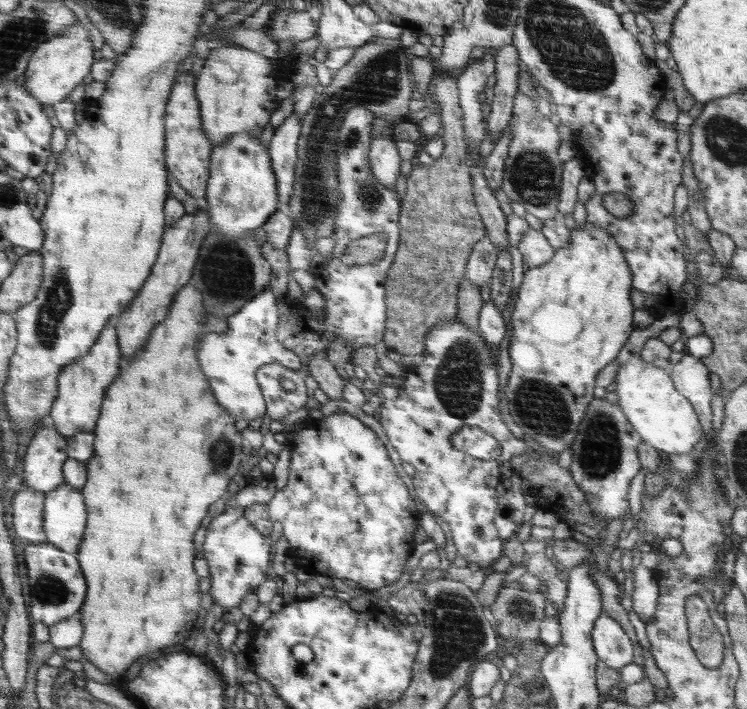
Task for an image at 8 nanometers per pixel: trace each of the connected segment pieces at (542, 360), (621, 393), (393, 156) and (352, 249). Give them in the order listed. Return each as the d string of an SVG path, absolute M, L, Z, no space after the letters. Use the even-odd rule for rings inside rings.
M586 222L586 227L575 227L574 229L572 229L571 241L568 243L568 246L566 248L555 249L554 256L546 264L525 269L524 278L518 290L518 299L515 302L514 311L511 315L511 322L513 324L513 335L509 342L509 352L510 360L512 361L512 372L510 372L510 379L508 380L508 385L505 387L506 398L508 399L508 412L510 412L510 414L512 415L512 420L514 421L514 424L518 426L520 430L522 430L524 435L530 436L530 438L532 438L534 442L537 442L538 444L540 444L540 446L544 446L544 448L548 448L548 450L550 450L550 453L556 456L561 454L563 450L571 448L571 446L573 445L580 424L582 420L586 417L587 410L590 408L591 403L594 401L593 391L595 388L596 377L598 377L600 370L603 370L606 366L608 366L608 364L610 364L610 362L612 362L612 360L614 360L614 358L616 358L616 356L618 356L618 352L620 352L620 349L624 346L624 344L626 344L628 337L632 334L632 331L634 331L635 310L634 306L632 306L632 302L630 302L630 290L632 290L633 285L633 273L626 259L626 251L624 251L618 245L618 243L616 243L615 240L616 238L610 233L610 231L604 230L599 226L593 226L593 224L590 224L589 222Z
M640 358L632 359L618 367L614 382L614 392L619 397L617 404L644 442L669 454L691 452L704 432L703 426L691 401L680 395L668 370Z
M376 137L371 141L370 154L371 166L379 182L395 190L402 160L392 140L388 140L388 137Z
M382 233L367 235L347 246L343 260L348 266L374 264L384 256L386 243Z

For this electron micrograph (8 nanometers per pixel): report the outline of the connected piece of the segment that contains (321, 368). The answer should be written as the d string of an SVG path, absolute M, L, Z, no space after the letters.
M316 354L316 358L311 360L311 370L315 384L330 401L344 400L346 382L335 370L335 366L329 362L327 354Z

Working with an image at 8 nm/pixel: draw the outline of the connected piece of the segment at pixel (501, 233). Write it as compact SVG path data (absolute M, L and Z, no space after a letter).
M472 166L476 194L476 205L483 222L486 224L487 234L493 245L499 251L508 248L508 235L506 232L507 216L504 215L498 199L488 186L487 178L484 178L483 169L480 166Z

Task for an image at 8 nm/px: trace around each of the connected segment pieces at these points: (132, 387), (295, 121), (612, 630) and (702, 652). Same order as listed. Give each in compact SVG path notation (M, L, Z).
M184 285L170 309L171 312L166 318L168 322L164 322L164 326L160 326L160 330L156 330L156 334L152 334L152 342L148 342L148 350L144 350L144 354L136 354L136 358L132 362L128 362L132 366L126 366L124 374L120 374L120 378L106 388L106 396L102 402L102 412L100 412L100 430L98 430L97 424L97 428L93 432L93 436L96 436L94 456L85 462L87 482L83 486L82 494L87 504L87 528L77 557L83 569L84 578L87 579L87 596L83 602L83 609L80 610L81 621L84 625L84 635L80 640L80 646L85 656L84 660L90 660L102 672L110 674L116 684L127 680L128 670L132 670L132 666L136 666L136 662L144 662L144 658L148 658L150 652L161 651L166 646L184 642L188 638L188 634L194 630L198 606L200 606L200 614L202 616L205 614L209 600L208 596L204 594L204 578L200 578L195 567L196 534L200 534L200 526L204 526L204 518L208 518L208 514L212 514L212 506L216 506L216 502L220 502L221 498L230 497L236 486L240 484L240 462L250 455L249 444L244 439L244 434L241 434L240 426L236 426L236 420L216 402L212 388L208 384L208 378L202 376L202 370L200 370L200 364L196 358L196 344L206 336L204 326L200 326L202 320L205 320L206 314L206 310L202 306L202 294L194 286Z
M292 113L275 128L269 144L271 164L278 177L279 210L287 208L286 204L294 190L300 133L301 120L296 113Z
M608 614L596 621L594 632L591 633L594 648L599 660L607 667L621 669L633 662L635 649L624 633L622 626Z
M688 596L685 617L689 644L697 659L708 668L716 668L723 661L723 635L716 629L708 607L700 596Z

